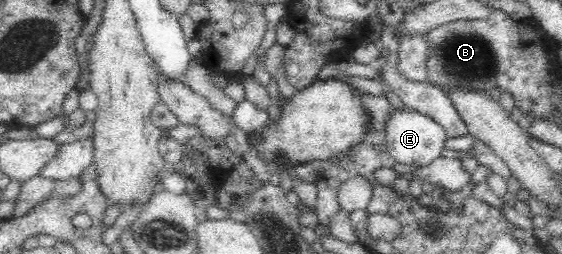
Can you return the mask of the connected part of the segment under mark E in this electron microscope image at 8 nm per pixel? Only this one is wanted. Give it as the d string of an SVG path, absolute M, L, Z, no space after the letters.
M415 109L395 110L387 120L387 143L389 154L399 164L419 167L431 164L436 158L447 155L445 143L448 140L447 131L430 116L421 114Z

